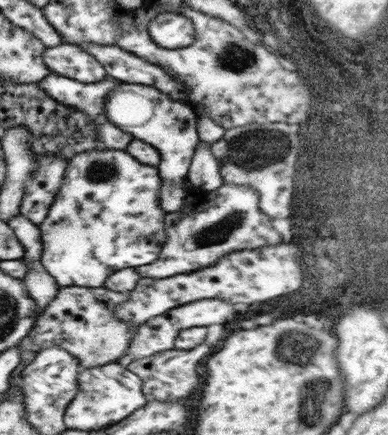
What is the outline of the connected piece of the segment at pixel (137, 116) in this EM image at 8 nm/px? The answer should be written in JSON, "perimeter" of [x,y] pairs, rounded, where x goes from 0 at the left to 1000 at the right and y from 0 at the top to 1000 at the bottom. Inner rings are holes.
{"perimeter":[[[309,191],[299,205],[291,202],[271,232],[271,264],[289,287],[304,287],[314,301],[412,347],[418,370],[407,393],[415,414],[461,421],[482,409],[497,356],[518,326],[505,294],[510,267],[497,246],[490,251],[472,232],[438,225],[428,214],[397,205],[397,198],[330,191]]]}

